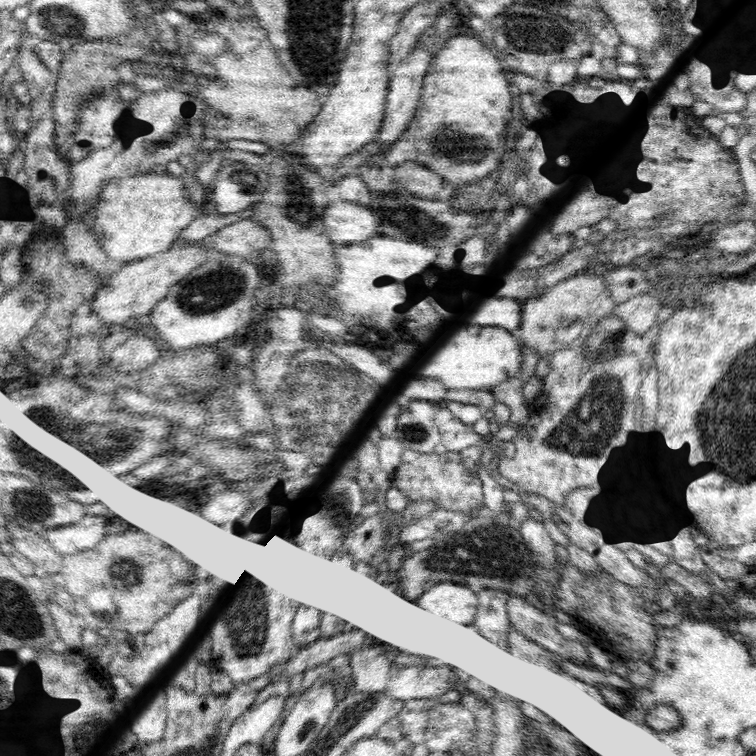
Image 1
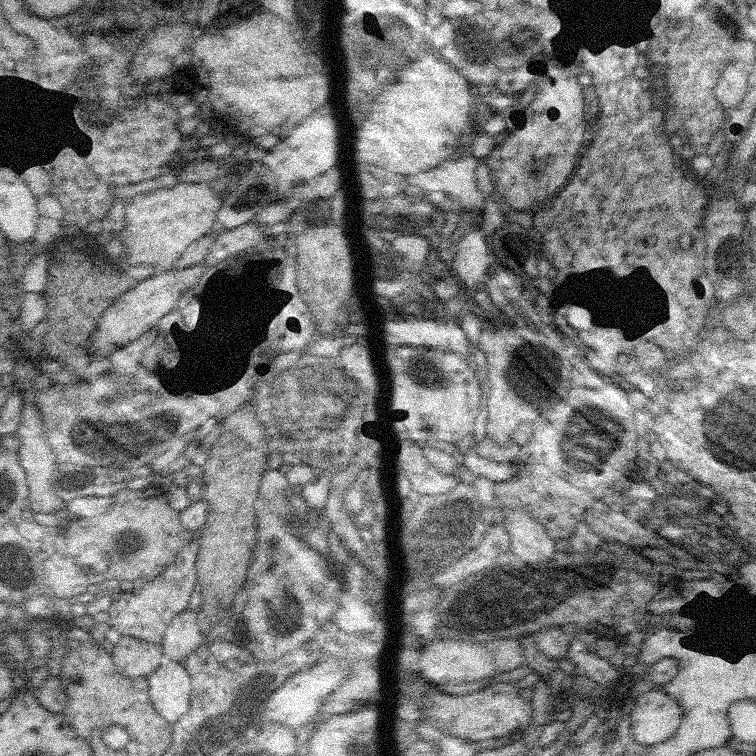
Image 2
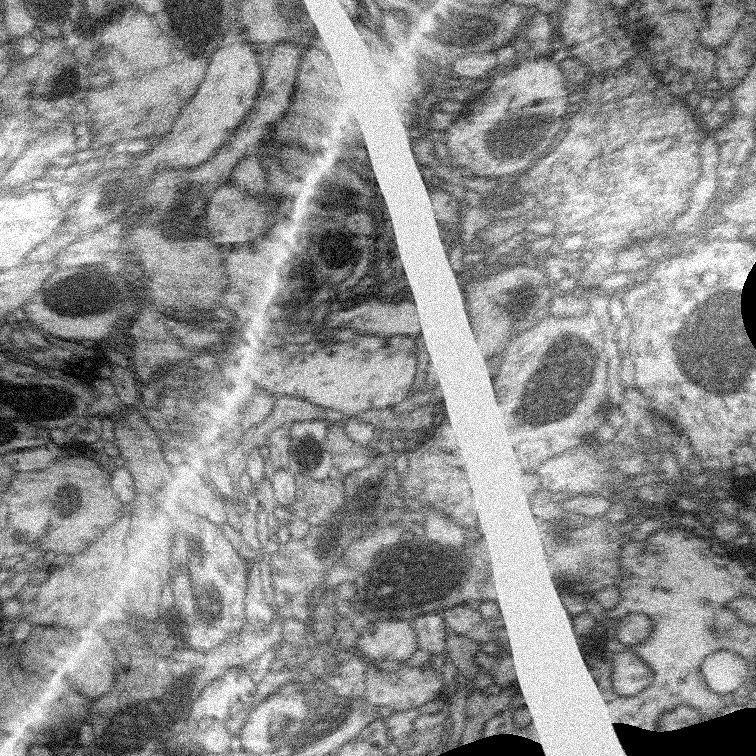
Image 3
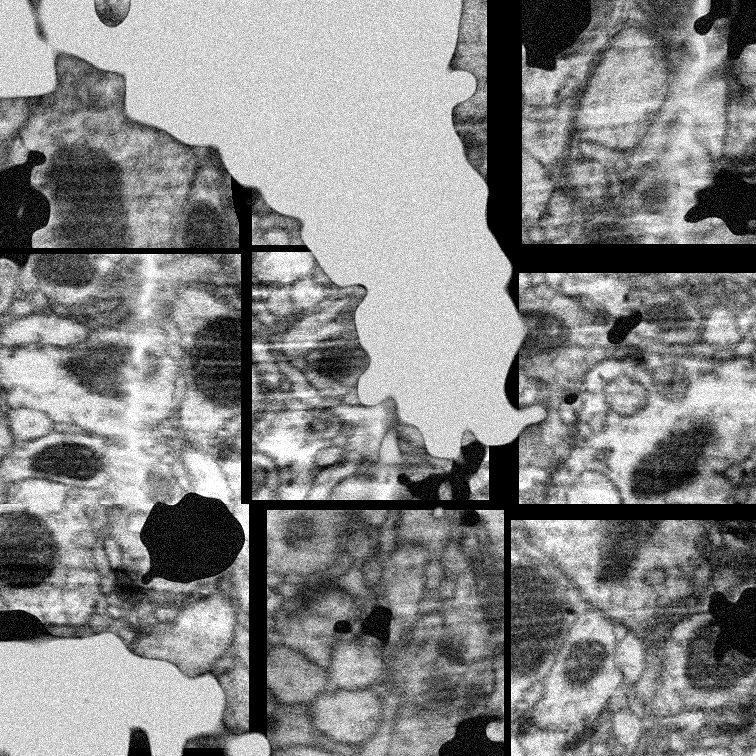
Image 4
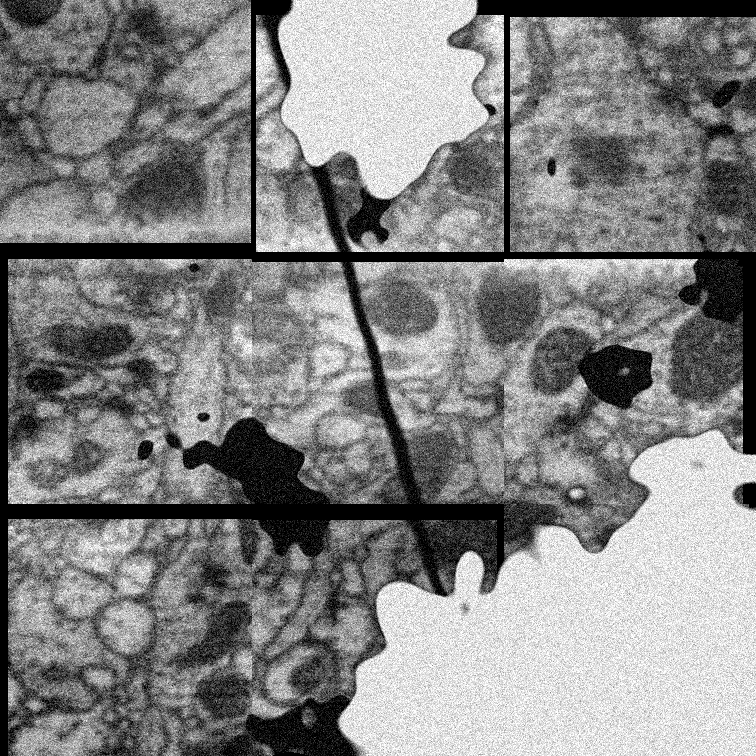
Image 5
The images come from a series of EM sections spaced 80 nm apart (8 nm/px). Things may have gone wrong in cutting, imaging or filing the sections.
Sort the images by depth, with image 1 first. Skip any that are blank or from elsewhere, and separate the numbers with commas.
1, 3, 2, 5, 4

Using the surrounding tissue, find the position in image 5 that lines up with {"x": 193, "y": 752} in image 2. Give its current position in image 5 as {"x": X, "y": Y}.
{"x": 155, "y": 684}

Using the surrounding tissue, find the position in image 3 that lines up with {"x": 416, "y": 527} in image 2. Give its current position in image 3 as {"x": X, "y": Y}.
{"x": 337, "y": 504}

